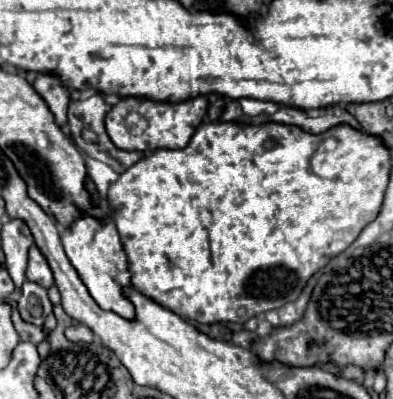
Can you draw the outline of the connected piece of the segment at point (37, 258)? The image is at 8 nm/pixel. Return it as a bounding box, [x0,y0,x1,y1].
[26,245,54,289]

